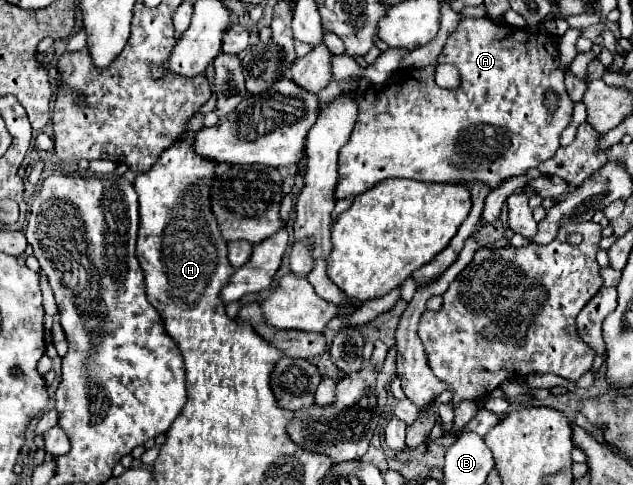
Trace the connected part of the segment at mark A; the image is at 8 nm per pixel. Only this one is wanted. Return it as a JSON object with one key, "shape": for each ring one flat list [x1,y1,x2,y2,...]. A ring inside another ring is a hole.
{"shape":[[463,18,459,22,457,30,451,32,451,36,447,38,441,54,437,56,437,64,453,64,459,70,459,74,461,74,459,88,445,90,445,88,437,86,435,84,435,66,431,64,431,66,425,66,425,68,397,70,383,84,371,84,365,94,357,94,359,118,357,118,357,124,353,128,353,134,351,134,349,142,339,152,339,186,337,186,335,198,347,198,347,196,363,194,365,190,373,188,377,182,381,182,385,178,413,178,413,180,421,180,421,182,465,182,465,184,473,184,473,182,479,180,479,182,487,184,489,188,497,188,503,180,507,180,511,176,525,174,529,168,537,168,541,162,549,160,559,150,559,146,561,146,559,144,561,132,573,120,573,100,567,96,567,92,563,88,565,70,561,66,561,52,559,52,557,42,553,40,553,36,543,34,543,32,529,32,527,28,515,28,515,26,509,26,505,22,497,24,491,18],[547,88,555,90,561,96,553,116,547,112,547,108,543,104,543,94,545,94]]}

